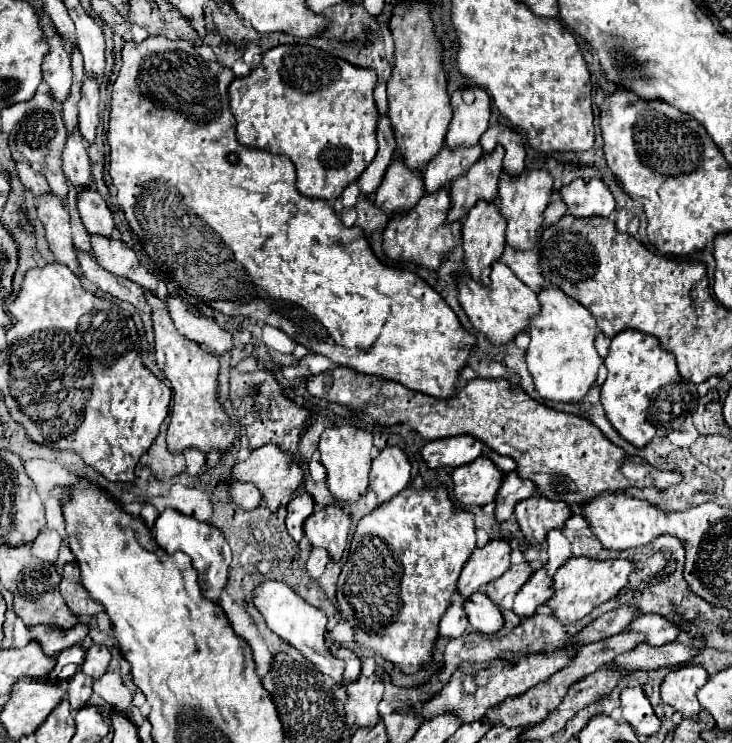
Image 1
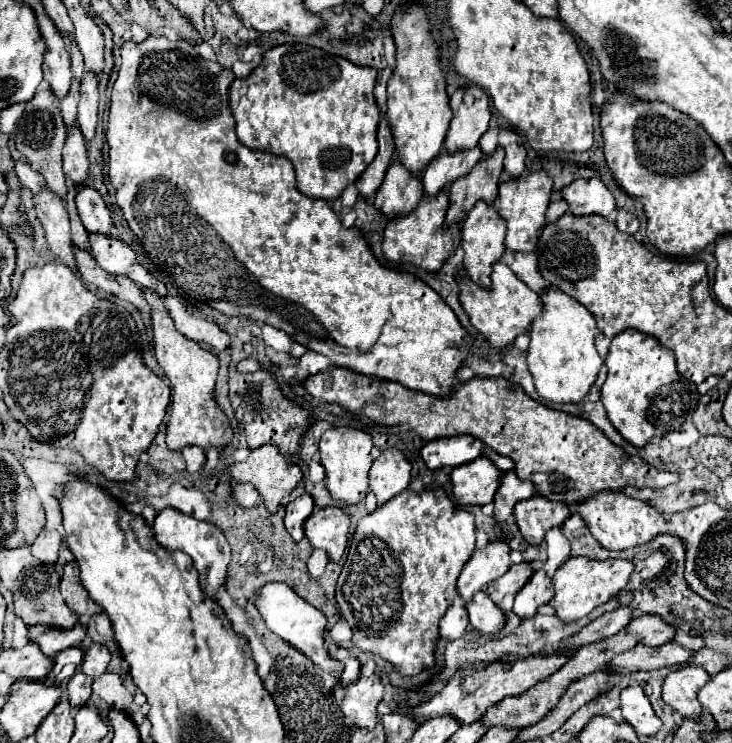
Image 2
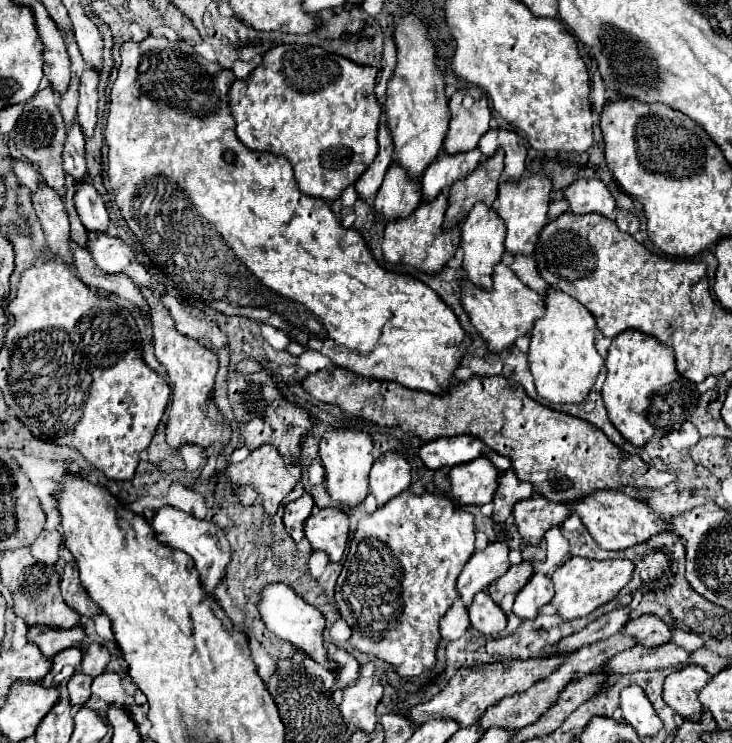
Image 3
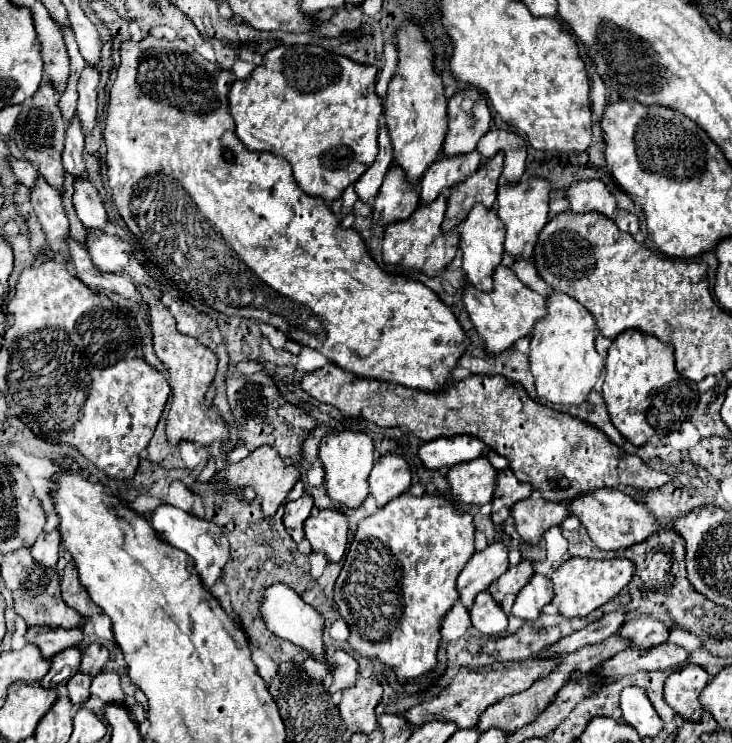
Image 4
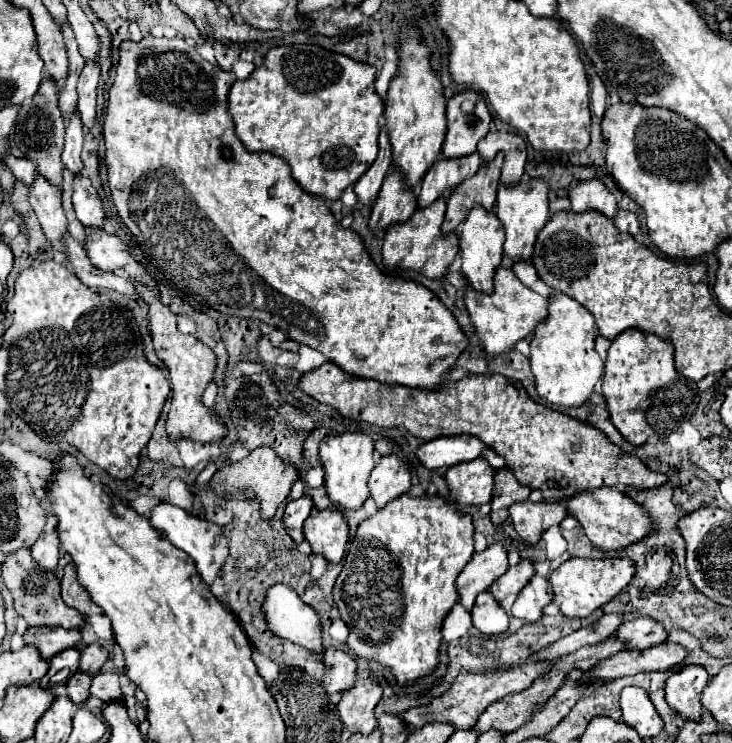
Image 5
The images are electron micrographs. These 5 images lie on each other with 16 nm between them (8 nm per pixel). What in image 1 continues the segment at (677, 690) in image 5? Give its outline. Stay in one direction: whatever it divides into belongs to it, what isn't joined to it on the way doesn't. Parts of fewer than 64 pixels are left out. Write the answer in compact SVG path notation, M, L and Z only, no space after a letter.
M686 664L678 670L672 670L664 678L660 686L660 696L682 716L696 720L696 716L702 710L696 692L706 684L706 680L708 680L708 672L702 666Z

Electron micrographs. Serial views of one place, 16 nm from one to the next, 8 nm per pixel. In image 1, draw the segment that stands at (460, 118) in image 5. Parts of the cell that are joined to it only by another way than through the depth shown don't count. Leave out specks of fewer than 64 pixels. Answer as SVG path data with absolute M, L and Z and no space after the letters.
M474 88L474 94L476 94L476 100L472 104L466 104L460 94L452 94L454 116L446 134L448 148L476 144L488 128L490 98L482 88Z

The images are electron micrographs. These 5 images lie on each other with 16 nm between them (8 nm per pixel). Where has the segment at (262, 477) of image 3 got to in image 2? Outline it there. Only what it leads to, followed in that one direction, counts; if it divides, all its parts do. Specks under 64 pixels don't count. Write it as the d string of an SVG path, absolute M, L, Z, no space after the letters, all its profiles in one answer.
M272 444L252 450L252 454L244 462L232 464L232 468L230 468L232 482L250 482L250 484L254 484L256 490L260 492L260 496L262 496L262 502L266 504L266 508L272 514L278 510L282 500L300 484L302 476L304 476L302 468L294 462L288 462L288 458L284 454L280 454L278 448L272 446Z

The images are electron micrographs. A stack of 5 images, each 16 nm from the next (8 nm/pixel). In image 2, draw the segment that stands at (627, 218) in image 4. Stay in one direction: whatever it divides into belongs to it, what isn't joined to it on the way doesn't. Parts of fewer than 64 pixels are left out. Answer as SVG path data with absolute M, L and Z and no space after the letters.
M618 210L616 216L614 216L614 220L616 220L616 228L618 228L620 232L628 232L628 234L632 234L632 236L638 232L638 218L636 218L632 212Z

